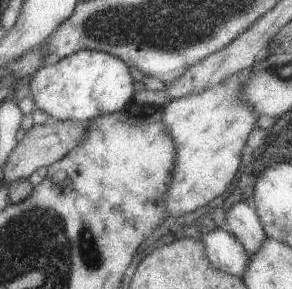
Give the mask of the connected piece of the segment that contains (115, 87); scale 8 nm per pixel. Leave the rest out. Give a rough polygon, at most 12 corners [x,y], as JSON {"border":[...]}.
{"border":[[85,49],[27,81],[54,121],[89,122],[135,96],[131,66]]}

